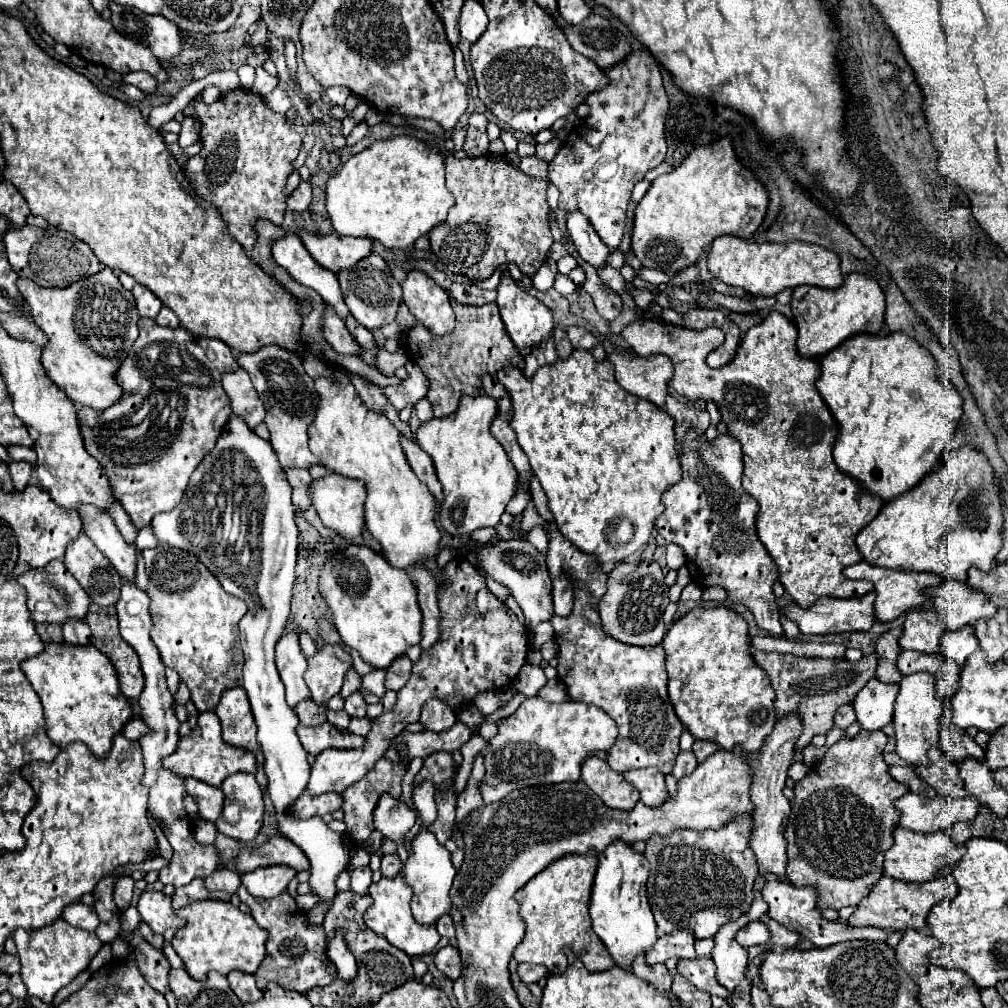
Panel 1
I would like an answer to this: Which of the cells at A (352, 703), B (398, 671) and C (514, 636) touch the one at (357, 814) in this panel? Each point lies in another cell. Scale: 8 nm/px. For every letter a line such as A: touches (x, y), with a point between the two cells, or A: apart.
A: apart
B: apart
C: touches (364, 776)

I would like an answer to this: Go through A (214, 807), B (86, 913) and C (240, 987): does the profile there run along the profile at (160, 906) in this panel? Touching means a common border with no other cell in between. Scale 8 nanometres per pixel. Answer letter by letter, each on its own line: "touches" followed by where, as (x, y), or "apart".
A: apart
B: apart
C: apart

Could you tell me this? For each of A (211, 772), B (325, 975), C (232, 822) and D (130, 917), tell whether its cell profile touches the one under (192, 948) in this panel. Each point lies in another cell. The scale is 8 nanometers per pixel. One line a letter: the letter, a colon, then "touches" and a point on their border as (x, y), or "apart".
A: apart
B: touches (265, 941)
C: apart
D: apart

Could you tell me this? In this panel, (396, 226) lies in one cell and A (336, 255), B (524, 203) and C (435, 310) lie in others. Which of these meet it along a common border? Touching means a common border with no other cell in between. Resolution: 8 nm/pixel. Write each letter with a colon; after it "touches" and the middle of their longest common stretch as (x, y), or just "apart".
A: touches (353, 236)
B: touches (450, 193)
C: apart

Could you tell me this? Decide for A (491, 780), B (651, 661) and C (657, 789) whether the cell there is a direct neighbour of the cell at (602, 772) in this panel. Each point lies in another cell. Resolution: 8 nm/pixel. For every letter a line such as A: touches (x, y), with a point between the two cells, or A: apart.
A: touches (581, 768)
B: touches (612, 768)
C: touches (634, 786)

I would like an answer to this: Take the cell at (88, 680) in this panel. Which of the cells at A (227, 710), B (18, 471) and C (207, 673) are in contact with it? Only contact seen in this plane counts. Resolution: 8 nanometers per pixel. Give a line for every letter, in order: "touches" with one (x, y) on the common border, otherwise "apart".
A: apart
B: apart
C: apart

